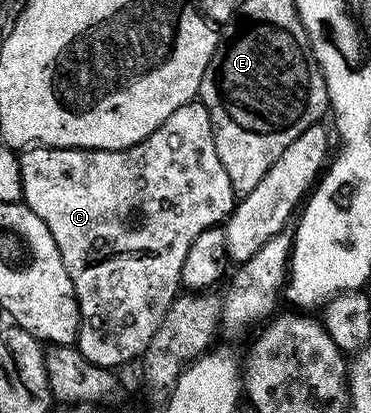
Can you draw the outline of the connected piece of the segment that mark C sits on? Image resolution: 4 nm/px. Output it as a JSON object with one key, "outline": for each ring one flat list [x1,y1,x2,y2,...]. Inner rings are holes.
{"outline":[[200,102,179,106,179,110,175,110,175,114,171,114,171,118,167,118,167,122,159,126,159,130,155,130,146,140,129,148,95,150,94,148,39,148,34,146,24,149,18,160,20,162,21,200,45,223,47,230,51,230,51,238,55,238,55,246,59,246,63,266,67,266,67,274,71,278,71,286,77,295,77,303,85,306,81,310,81,325,75,345,77,351,83,354,83,358,87,358,87,362,110,370,117,370,120,364,125,364,128,360,136,361,147,350,147,342,151,342,155,330,159,330,159,322,163,322,163,314,167,314,175,290,181,288,181,271,191,242,195,242,195,238,199,238,203,230,218,227,235,207,231,178,227,178,227,170,223,170,223,162,219,162,219,154,215,150,215,138,210,126,207,106,203,106],[88,304,117,304,117,308,88,308]]}

